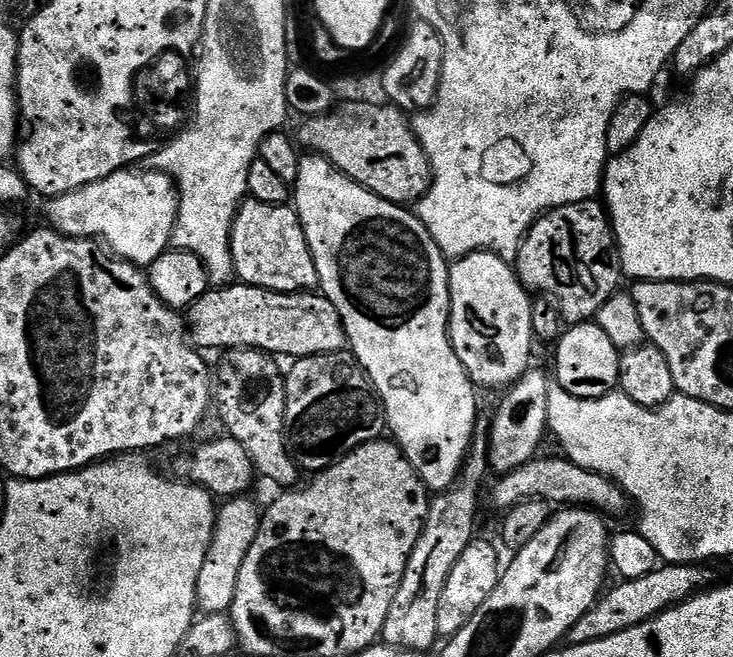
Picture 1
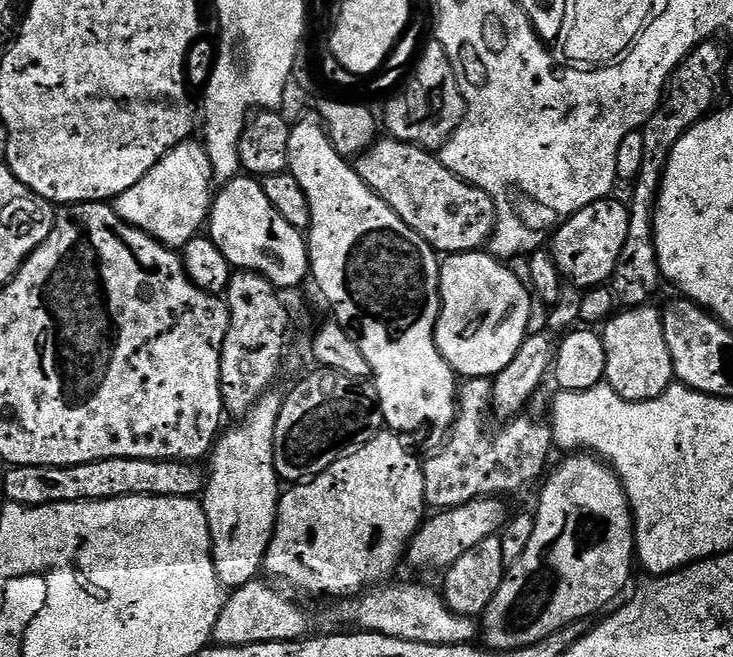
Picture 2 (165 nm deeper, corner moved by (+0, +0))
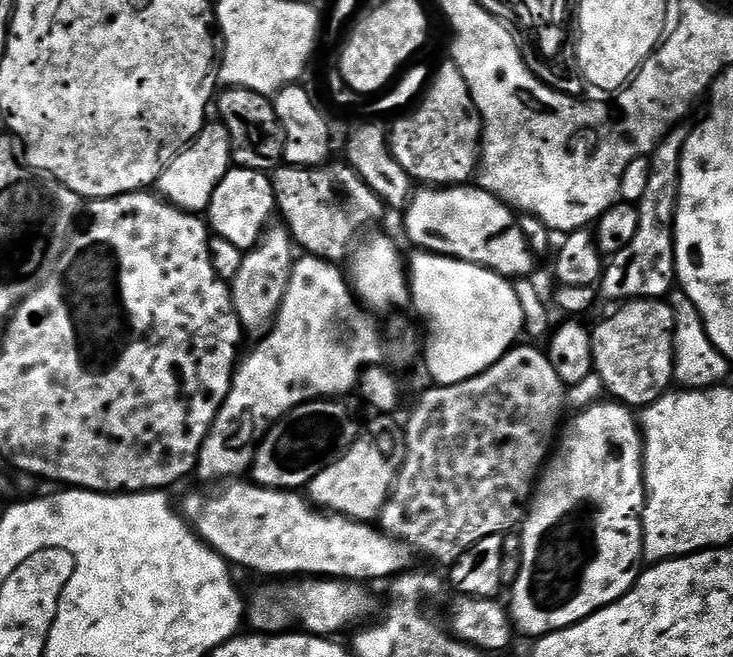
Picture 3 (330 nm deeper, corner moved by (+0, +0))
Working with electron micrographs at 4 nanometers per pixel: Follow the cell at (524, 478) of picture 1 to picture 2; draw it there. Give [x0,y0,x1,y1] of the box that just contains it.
[406,498,510,569]

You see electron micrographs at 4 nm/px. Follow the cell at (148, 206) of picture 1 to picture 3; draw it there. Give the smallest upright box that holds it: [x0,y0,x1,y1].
[158,122,233,213]

